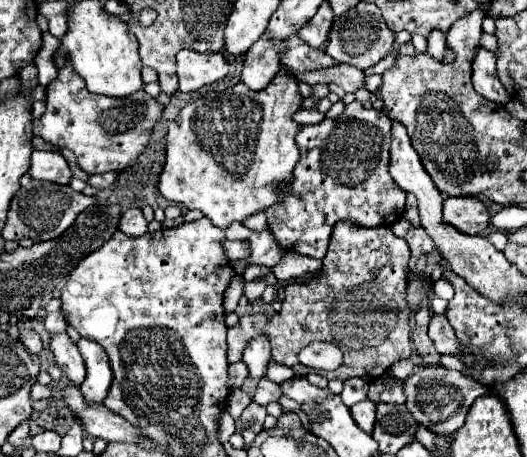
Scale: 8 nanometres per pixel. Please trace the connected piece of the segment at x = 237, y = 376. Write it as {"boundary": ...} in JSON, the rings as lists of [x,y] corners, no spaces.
{"boundary":[[[243,362],[229,364],[229,380],[227,380],[227,388],[229,390],[241,388],[243,382],[245,382],[245,378],[247,378],[247,366]]]}

